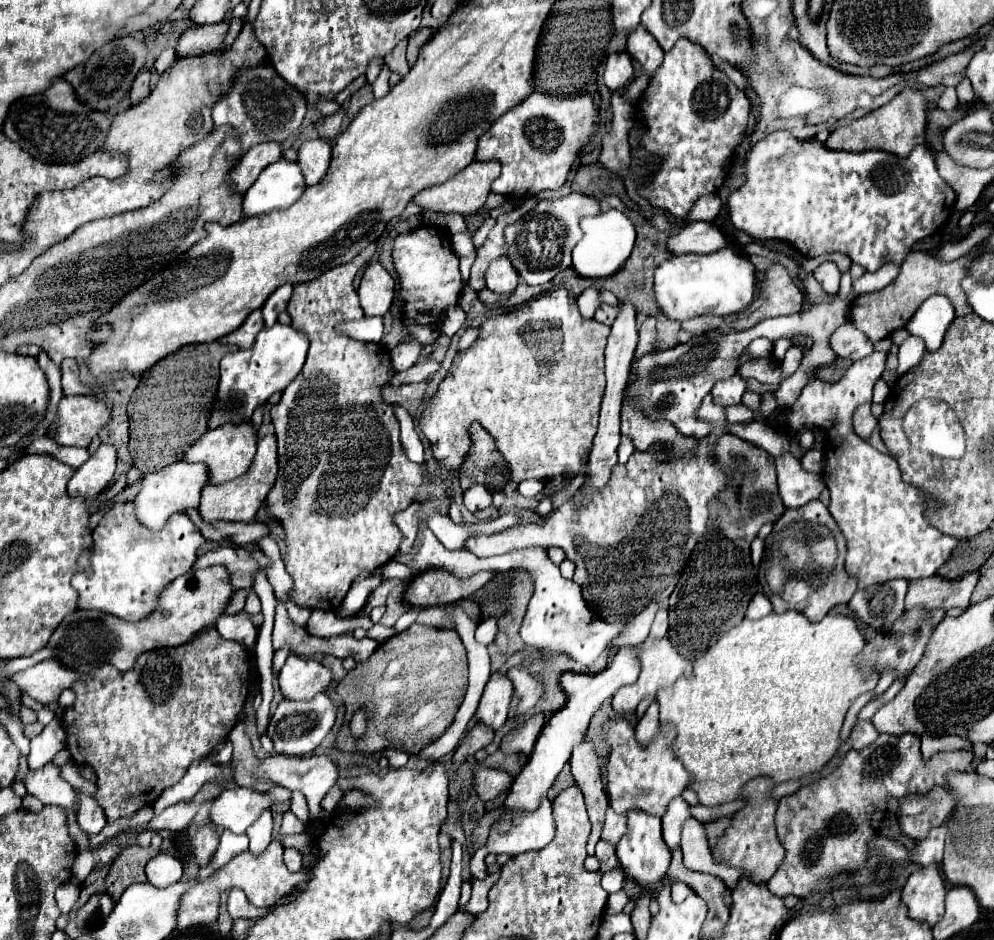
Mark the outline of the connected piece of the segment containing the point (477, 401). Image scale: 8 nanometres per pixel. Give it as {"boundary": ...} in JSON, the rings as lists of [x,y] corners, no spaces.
{"boundary":[[[557,287],[557,289],[551,289],[535,299],[531,299],[529,303],[523,303],[519,305],[515,311],[511,313],[503,313],[503,315],[495,315],[495,317],[483,317],[479,329],[493,329],[493,331],[487,331],[485,335],[477,337],[475,343],[465,349],[465,351],[459,351],[453,359],[453,365],[447,373],[447,377],[441,381],[439,385],[439,391],[437,395],[427,403],[423,415],[421,415],[421,431],[425,433],[425,437],[429,439],[431,447],[433,447],[433,455],[435,459],[439,459],[443,465],[447,467],[461,467],[467,451],[469,451],[469,425],[473,421],[481,423],[481,427],[485,431],[489,431],[493,435],[497,451],[503,455],[507,467],[509,467],[509,477],[511,481],[515,483],[521,483],[525,479],[539,479],[539,481],[547,481],[551,477],[557,477],[557,475],[569,475],[569,477],[577,477],[577,475],[587,475],[587,461],[589,461],[589,453],[591,453],[591,447],[593,447],[593,437],[597,433],[597,419],[599,419],[599,403],[601,403],[601,397],[603,397],[603,391],[605,391],[605,373],[603,373],[603,351],[605,351],[605,345],[607,345],[607,337],[609,337],[609,327],[603,325],[603,323],[597,323],[595,319],[583,319],[579,309],[577,309],[577,303],[573,303],[569,299],[569,291],[565,287]]]}

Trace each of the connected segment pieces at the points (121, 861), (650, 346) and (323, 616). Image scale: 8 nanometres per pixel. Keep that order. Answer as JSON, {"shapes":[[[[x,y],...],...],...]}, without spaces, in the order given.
{"shapes":[[[[131,845],[127,847],[111,865],[107,877],[105,877],[105,889],[107,895],[117,901],[121,897],[121,893],[133,885],[133,883],[147,883],[147,875],[145,875],[145,865],[149,859],[153,859],[155,855],[159,855],[159,851],[155,851],[151,845],[149,847],[141,847],[141,845]]],[[[647,319],[639,327],[639,345],[635,351],[635,361],[639,361],[645,355],[651,355],[657,351],[657,329],[655,329],[655,319]]],[[[315,609],[307,621],[307,631],[313,637],[335,637],[341,633],[349,633],[357,627],[369,629],[373,623],[369,617],[353,617],[353,619],[337,619],[333,611]]]]}

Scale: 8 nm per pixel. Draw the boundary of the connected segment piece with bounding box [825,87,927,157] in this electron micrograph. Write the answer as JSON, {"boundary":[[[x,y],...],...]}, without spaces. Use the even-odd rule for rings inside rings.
{"boundary":[[[905,87],[899,95],[895,95],[887,105],[855,119],[847,127],[839,127],[825,141],[829,149],[835,151],[865,151],[865,149],[881,149],[895,155],[909,155],[917,143],[925,143],[927,131],[927,99],[919,89]]]}

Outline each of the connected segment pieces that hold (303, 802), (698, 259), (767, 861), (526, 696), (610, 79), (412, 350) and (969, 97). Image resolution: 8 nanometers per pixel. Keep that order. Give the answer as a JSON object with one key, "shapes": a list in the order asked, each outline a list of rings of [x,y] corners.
{"shapes":[[[[298,791],[293,792],[290,810],[295,817],[301,821],[309,821],[309,809],[307,809],[307,800],[303,794]]],[[[723,247],[709,255],[673,255],[655,269],[653,299],[663,315],[685,321],[699,315],[733,315],[753,301],[755,267],[733,247]]],[[[765,775],[745,783],[743,795],[741,795],[741,799],[745,801],[745,807],[733,815],[731,825],[719,837],[715,849],[711,849],[715,863],[725,863],[729,867],[739,869],[751,883],[767,883],[775,875],[777,867],[781,865],[787,853],[775,829],[775,811],[779,801],[773,797],[773,787],[775,787],[775,781]]],[[[511,667],[507,671],[507,677],[511,679],[517,695],[519,695],[519,705],[515,711],[515,717],[525,717],[531,713],[531,709],[535,707],[535,703],[539,701],[541,693],[543,693],[543,685],[541,681],[537,681],[533,675],[529,675],[527,671],[515,669]]],[[[613,53],[613,55],[609,55],[605,75],[603,75],[603,81],[605,81],[607,89],[611,93],[621,91],[631,77],[633,77],[633,65],[631,65],[629,53]]],[[[407,333],[407,341],[401,343],[401,345],[397,345],[397,347],[391,351],[393,369],[409,369],[409,367],[413,367],[413,363],[417,361],[421,349],[423,349],[423,345],[419,345],[419,343]]],[[[963,77],[961,83],[957,85],[957,95],[959,95],[959,101],[961,103],[973,103],[975,101],[975,93],[973,93],[971,81],[967,77]]]]}

